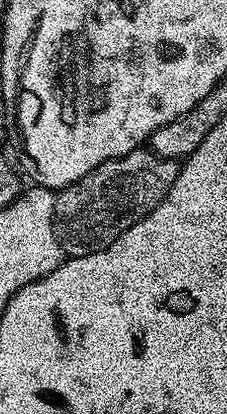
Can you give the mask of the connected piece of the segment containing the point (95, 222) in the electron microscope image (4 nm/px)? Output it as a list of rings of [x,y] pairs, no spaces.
[[[137,148],[124,158],[114,158],[93,168],[80,182],[64,186],[55,196],[55,231],[64,255],[89,256],[113,244],[113,240],[161,204],[169,188],[173,188],[173,180],[177,180],[179,167],[176,159],[157,156],[150,148]]]

